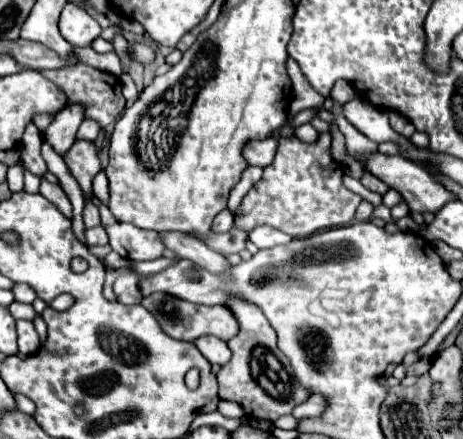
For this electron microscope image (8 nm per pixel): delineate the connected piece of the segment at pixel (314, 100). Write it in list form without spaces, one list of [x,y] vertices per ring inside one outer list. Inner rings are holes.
[[[292,58],[286,60],[286,70],[288,70],[288,76],[292,80],[292,100],[290,100],[290,114],[288,114],[288,118],[292,118],[300,110],[304,110],[304,106],[306,108],[322,106],[324,100],[320,100],[320,94],[316,94],[312,90],[312,86],[308,86],[306,78],[302,76],[298,64]]]

